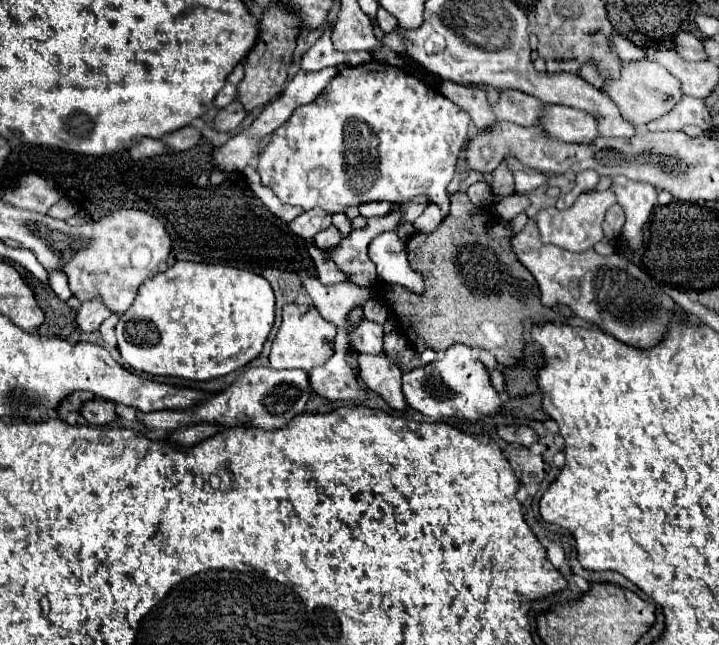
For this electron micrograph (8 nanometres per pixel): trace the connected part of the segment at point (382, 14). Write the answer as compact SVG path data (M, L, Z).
M378 8L378 28L380 28L384 34L392 32L392 30L396 28L396 24L398 24L398 22L392 18L390 12L386 12L384 8Z

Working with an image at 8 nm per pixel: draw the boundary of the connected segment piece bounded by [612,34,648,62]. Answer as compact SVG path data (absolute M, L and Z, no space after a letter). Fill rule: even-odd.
M614 34L612 36L612 50L624 60L624 62L630 62L630 60L646 60L646 52L640 48L640 46L634 46L630 40Z

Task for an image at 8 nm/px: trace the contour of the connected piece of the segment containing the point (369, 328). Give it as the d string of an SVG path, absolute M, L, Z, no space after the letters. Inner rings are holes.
M362 320L360 326L356 326L350 332L350 342L356 346L356 350L360 354L376 354L378 356L378 354L384 354L382 336L384 336L384 328L380 324Z

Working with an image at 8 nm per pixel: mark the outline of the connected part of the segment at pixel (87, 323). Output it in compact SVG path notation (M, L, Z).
M94 298L94 300L82 302L78 316L76 316L76 324L78 324L80 332L94 332L108 316L110 316L108 308L102 306L102 302L98 298Z

